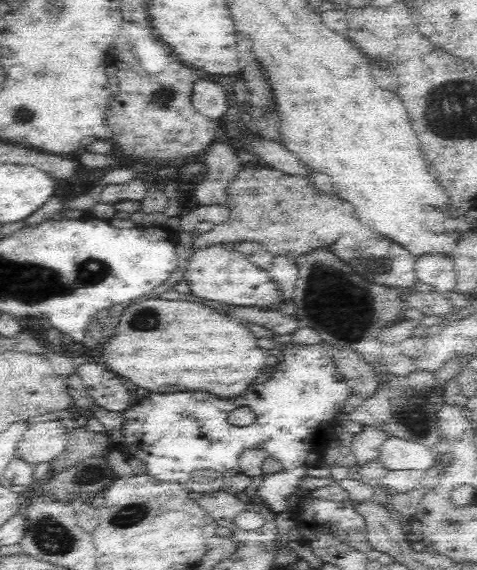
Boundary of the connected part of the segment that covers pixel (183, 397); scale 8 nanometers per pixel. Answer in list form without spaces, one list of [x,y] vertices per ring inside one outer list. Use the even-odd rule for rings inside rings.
[[[320,342],[316,345],[295,345],[294,349],[283,349],[284,361],[273,368],[272,374],[268,375],[270,377],[268,381],[254,385],[252,391],[242,393],[242,397],[224,401],[216,399],[212,393],[198,391],[198,393],[168,393],[168,395],[150,393],[138,403],[134,399],[128,409],[118,411],[123,419],[118,429],[124,436],[120,450],[128,457],[143,461],[146,465],[146,474],[158,481],[184,483],[192,492],[209,494],[222,490],[224,481],[228,477],[241,473],[239,459],[244,451],[262,449],[266,451],[268,457],[278,459],[284,465],[284,469],[279,473],[265,475],[256,490],[256,497],[262,498],[262,504],[277,515],[285,515],[285,500],[288,500],[290,493],[294,491],[296,483],[299,483],[310,468],[322,464],[324,451],[333,442],[330,434],[335,418],[342,411],[344,399],[352,392],[327,355],[327,347],[332,347],[330,344]],[[236,407],[249,407],[255,413],[254,423],[246,425],[246,429],[240,429],[226,421],[230,411],[234,411]],[[200,469],[216,471],[220,473],[220,477],[207,483],[192,481],[190,477],[194,475],[194,471]]]

